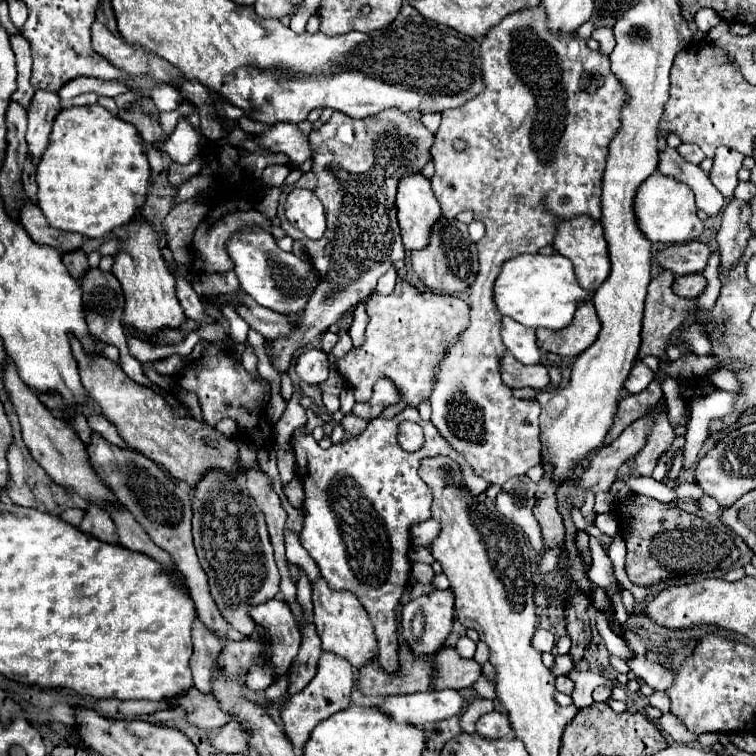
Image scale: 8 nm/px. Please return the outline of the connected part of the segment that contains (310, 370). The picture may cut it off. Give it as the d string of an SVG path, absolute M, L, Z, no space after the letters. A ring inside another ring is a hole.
M305 351L297 359L297 375L305 383L323 383L327 379L327 355L323 351Z

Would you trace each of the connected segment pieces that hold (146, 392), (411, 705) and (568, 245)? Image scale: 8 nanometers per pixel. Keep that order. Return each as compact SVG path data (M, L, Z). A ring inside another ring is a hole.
M71 335L71 349L73 357L79 363L83 387L87 389L89 397L97 401L103 415L117 427L121 439L131 449L137 449L139 453L151 457L175 479L187 481L191 487L195 487L199 477L203 477L201 473L207 473L207 469L211 467L239 475L233 467L237 459L237 447L231 439L191 417L177 417L173 407L161 395L129 379L115 361L109 361L101 353L87 353L83 349L83 343L75 335Z
M457 689L425 691L387 697L379 707L395 721L411 721L419 727L451 719L463 709L463 695Z
M575 217L575 221L567 221L559 227L559 235L555 235L553 247L565 255L567 259L573 261L577 279L583 289L595 293L601 283L609 277L611 273L611 261L609 261L609 251L607 251L607 241L603 237L603 227L597 221L591 221L591 217Z

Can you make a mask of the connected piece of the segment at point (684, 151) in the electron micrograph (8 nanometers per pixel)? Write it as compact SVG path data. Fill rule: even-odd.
M683 143L683 145L677 147L677 151L681 153L681 157L685 157L687 161L691 161L695 165L699 165L705 159L705 155L703 155L703 151L701 151L699 145L687 145L687 143Z

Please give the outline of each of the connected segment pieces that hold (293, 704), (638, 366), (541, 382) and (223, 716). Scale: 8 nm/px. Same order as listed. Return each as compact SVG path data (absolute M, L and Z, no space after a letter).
M321 651L317 675L303 691L299 691L295 697L291 697L291 701L287 701L287 705L283 707L283 713L281 713L281 719L285 723L285 735L291 739L291 743L295 747L303 747L307 743L311 731L323 719L349 707L349 693L351 693L351 687L355 681L353 677L355 677L355 669L347 663L347 659L333 655L329 651Z
M637 359L633 363L633 369L629 373L629 379L625 381L625 389L629 393L641 393L649 383L651 383L651 369Z
M509 351L503 355L501 375L503 375L503 381L507 385L511 385L513 389L517 389L517 387L531 387L531 389L541 391L541 389L547 387L547 379L549 379L547 367L543 363L523 365L515 357L511 357Z
M191 687L187 693L177 697L177 705L187 709L187 721L201 727L201 729L219 729L231 721L235 721L233 715L225 713L219 707L219 701L213 693L201 693L197 687Z

